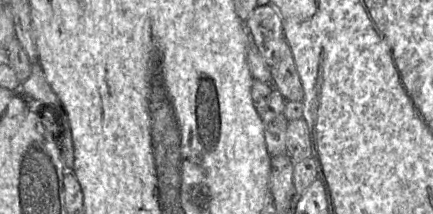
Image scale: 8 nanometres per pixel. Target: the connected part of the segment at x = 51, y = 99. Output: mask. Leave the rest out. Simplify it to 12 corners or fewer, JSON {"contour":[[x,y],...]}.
{"contour":[[32,64],[20,85],[40,107],[41,121],[61,145],[66,171],[72,171],[74,149],[68,115]]}

